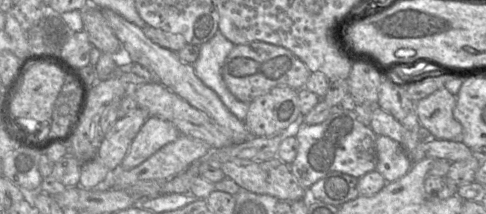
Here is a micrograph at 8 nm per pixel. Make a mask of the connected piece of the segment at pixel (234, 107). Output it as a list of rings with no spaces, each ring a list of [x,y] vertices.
[[[217,31],[208,42],[200,45],[199,57],[192,65],[196,76],[219,96],[232,114],[244,121],[249,104],[239,101],[228,90],[222,77],[222,67],[234,46],[220,31]]]

